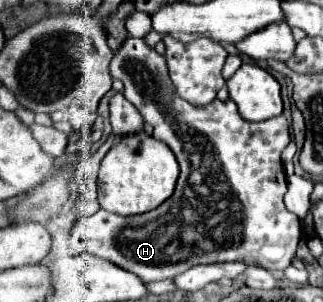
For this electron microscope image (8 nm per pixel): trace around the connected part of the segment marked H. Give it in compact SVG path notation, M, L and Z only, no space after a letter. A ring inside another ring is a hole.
M141 38L127 40L111 60L111 76L121 80L125 98L139 110L139 114L153 126L153 136L165 142L179 166L179 182L175 194L163 202L163 206L139 214L137 218L119 218L107 210L99 210L91 218L81 218L71 230L71 254L93 254L117 264L123 270L137 274L143 282L167 280L173 274L199 264L199 262L245 262L259 264L267 270L289 268L299 236L299 218L285 208L283 196L287 192L287 176L281 162L281 152L289 144L289 122L283 116L275 116L263 122L249 122L241 118L233 100L215 100L205 110L183 102L171 86L167 76L167 64L161 54L149 48Z

